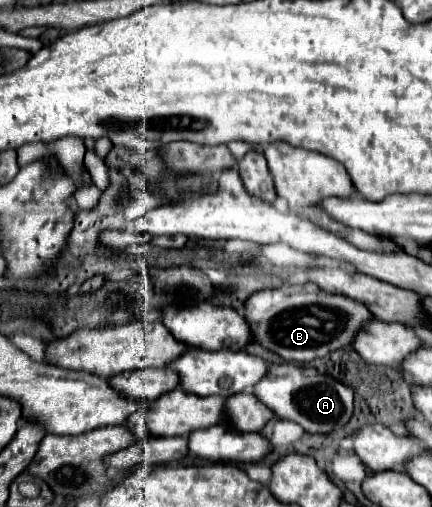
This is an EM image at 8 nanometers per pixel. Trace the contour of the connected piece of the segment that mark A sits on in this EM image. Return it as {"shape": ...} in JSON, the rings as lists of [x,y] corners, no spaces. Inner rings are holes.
{"shape":[[[272,364],[264,382],[254,386],[254,394],[274,410],[276,416],[300,424],[308,434],[330,434],[342,430],[352,418],[352,388],[334,380],[332,376],[320,374],[316,368],[296,364]]]}

